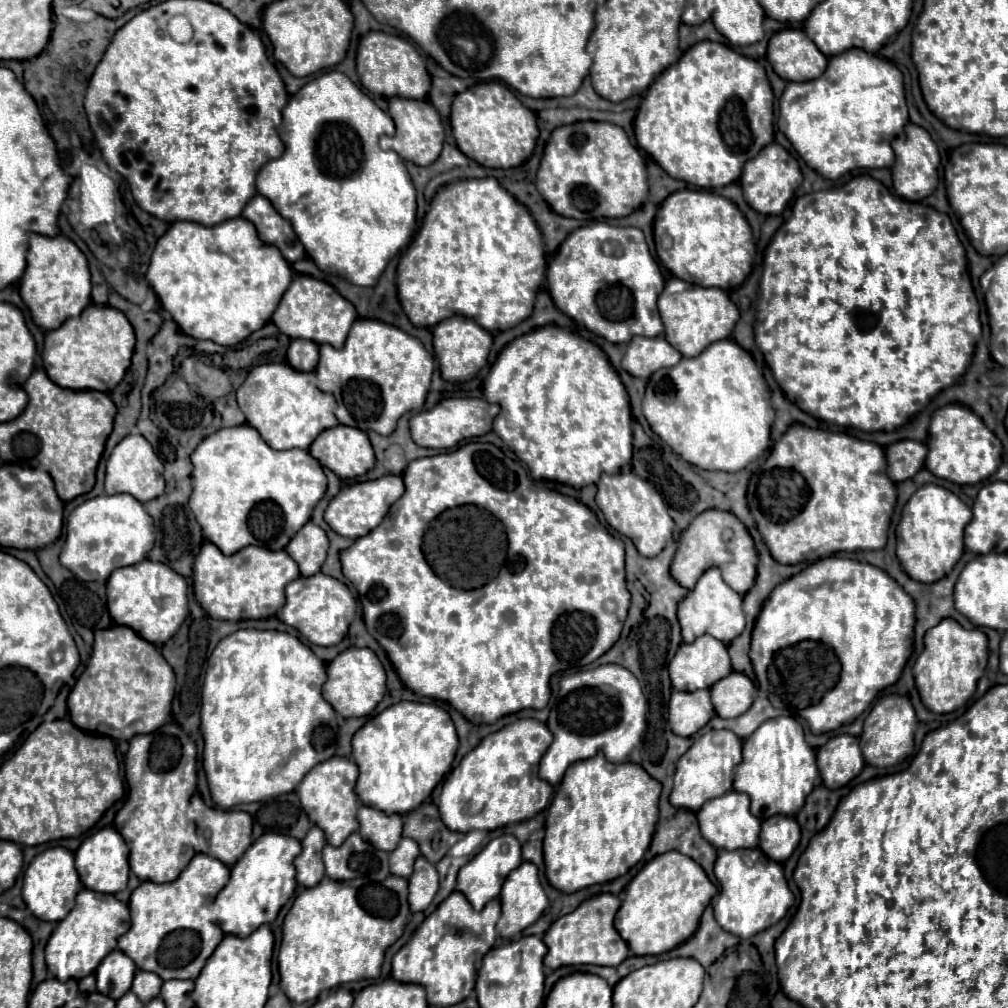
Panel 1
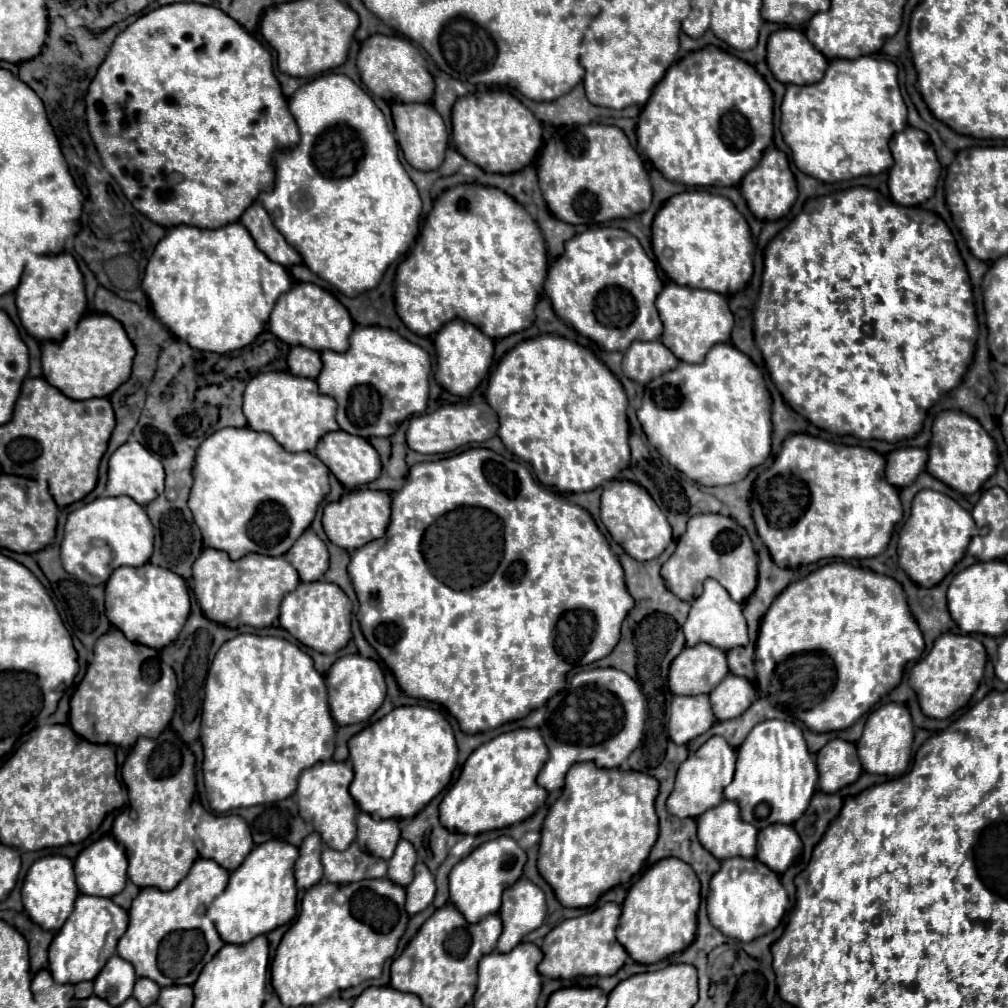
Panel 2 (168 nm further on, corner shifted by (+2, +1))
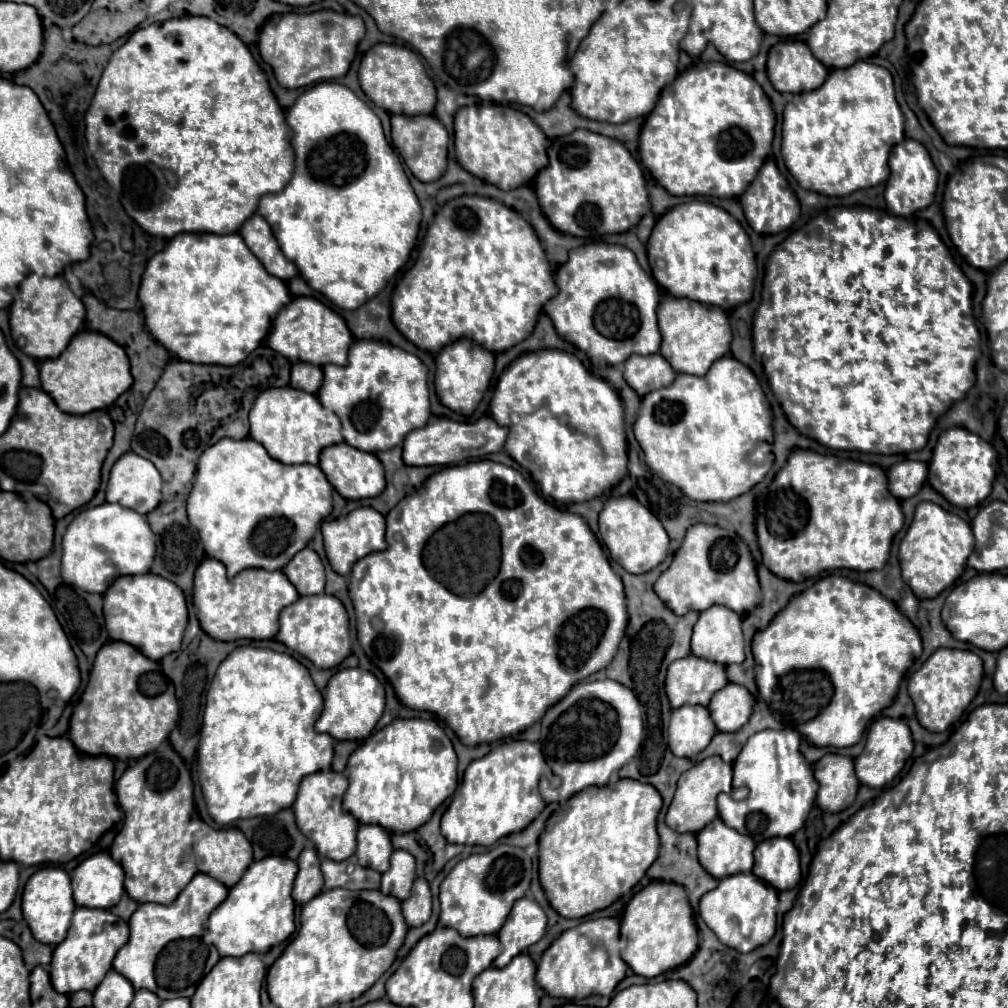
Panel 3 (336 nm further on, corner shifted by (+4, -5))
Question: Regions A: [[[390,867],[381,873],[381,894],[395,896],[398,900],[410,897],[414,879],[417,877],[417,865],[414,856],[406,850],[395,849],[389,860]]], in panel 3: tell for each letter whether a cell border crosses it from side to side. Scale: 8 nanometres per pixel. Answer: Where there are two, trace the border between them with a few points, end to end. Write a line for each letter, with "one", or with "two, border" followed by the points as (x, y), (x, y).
A: one

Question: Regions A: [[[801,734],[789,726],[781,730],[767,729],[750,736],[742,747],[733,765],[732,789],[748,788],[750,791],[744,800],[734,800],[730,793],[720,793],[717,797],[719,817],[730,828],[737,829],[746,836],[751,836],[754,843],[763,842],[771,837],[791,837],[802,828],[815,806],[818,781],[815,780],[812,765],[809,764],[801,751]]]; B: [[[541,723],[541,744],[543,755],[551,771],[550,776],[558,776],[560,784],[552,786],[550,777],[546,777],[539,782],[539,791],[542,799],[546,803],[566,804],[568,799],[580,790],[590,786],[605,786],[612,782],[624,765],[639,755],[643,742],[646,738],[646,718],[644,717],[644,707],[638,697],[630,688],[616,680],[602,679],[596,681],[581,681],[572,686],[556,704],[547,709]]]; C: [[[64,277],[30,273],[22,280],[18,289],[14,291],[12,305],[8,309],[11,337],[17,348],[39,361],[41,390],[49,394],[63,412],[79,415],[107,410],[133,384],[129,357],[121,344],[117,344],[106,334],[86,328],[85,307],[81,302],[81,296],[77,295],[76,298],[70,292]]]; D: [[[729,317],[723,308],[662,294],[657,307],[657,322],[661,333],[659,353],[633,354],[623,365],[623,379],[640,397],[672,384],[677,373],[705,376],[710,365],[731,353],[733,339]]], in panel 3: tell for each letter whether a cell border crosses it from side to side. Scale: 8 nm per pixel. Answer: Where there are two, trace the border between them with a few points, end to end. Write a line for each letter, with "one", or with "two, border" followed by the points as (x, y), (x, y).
A: one
B: one
C: two, border (85, 328), (82, 328), (69, 341), (59, 355), (39, 361)
D: two, border (659, 353), (668, 363), (676, 373)

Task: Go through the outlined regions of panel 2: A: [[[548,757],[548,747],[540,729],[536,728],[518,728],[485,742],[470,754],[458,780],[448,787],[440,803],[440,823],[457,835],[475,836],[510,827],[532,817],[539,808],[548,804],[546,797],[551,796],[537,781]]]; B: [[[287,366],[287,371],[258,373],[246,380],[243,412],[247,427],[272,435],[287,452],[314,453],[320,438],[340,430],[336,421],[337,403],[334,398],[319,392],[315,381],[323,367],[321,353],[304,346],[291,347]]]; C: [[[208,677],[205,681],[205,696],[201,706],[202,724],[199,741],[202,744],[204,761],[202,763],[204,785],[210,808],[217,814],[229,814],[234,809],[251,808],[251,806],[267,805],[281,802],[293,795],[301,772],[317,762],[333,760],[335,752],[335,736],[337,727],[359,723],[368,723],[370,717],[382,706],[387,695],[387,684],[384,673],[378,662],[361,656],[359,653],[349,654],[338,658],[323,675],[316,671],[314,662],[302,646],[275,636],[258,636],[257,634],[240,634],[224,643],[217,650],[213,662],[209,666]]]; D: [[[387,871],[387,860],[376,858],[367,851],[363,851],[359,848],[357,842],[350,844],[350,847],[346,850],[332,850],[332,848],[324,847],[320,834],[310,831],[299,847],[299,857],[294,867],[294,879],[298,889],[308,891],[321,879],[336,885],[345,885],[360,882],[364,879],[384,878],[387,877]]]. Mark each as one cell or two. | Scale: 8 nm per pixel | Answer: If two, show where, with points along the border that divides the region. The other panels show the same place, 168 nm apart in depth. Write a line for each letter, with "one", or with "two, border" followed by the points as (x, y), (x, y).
A: one
B: two, border (287, 371), (289, 370), (295, 375), (310, 377), (314, 380)
C: two, border (325, 675), (327, 706), (337, 726)
D: two, border (324, 847), (320, 855), (323, 878)

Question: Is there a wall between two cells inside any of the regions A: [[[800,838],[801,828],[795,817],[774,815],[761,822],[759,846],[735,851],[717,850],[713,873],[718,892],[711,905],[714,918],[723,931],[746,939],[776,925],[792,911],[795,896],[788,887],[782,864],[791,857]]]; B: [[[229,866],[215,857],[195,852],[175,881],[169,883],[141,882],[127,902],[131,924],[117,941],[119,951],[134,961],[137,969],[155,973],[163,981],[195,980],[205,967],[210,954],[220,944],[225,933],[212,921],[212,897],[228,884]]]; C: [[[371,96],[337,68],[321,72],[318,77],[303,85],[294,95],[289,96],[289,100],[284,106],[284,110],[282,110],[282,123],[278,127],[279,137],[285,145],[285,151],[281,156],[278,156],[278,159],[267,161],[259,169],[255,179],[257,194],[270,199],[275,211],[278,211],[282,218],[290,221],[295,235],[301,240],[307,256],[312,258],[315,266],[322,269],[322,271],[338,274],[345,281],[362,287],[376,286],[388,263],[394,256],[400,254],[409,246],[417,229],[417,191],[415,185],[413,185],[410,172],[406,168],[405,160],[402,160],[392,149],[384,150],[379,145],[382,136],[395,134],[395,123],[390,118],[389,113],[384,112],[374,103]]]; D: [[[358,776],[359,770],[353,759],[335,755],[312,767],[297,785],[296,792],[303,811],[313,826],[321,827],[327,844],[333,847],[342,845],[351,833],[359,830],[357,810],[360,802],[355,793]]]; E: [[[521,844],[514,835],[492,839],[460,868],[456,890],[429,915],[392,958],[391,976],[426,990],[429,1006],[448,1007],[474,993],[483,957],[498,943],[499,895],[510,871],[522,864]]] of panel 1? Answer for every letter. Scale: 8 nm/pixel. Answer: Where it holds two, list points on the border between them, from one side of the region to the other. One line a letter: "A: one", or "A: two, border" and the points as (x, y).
A: two, border (759, 846), (765, 854), (781, 864)
B: one
C: one
D: one
E: two, border (456, 890), (459, 890), (477, 909), (483, 907), (492, 898), (498, 899)

